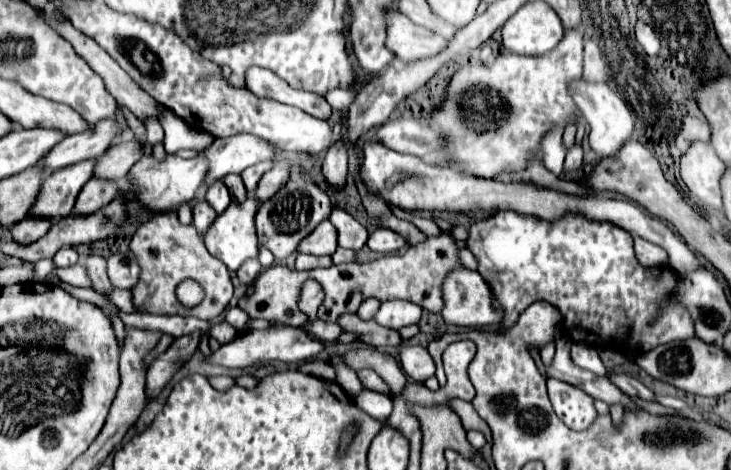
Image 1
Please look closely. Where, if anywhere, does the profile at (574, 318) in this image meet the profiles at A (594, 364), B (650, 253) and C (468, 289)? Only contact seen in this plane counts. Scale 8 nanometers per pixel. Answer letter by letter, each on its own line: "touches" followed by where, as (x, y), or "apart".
A: touches (581, 340)
B: touches (638, 259)
C: touches (492, 296)

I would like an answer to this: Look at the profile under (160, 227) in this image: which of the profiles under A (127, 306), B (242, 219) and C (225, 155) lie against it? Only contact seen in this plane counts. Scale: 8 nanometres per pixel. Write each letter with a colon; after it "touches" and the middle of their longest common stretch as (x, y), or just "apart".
A: touches (134, 303)
B: touches (215, 256)
C: apart

